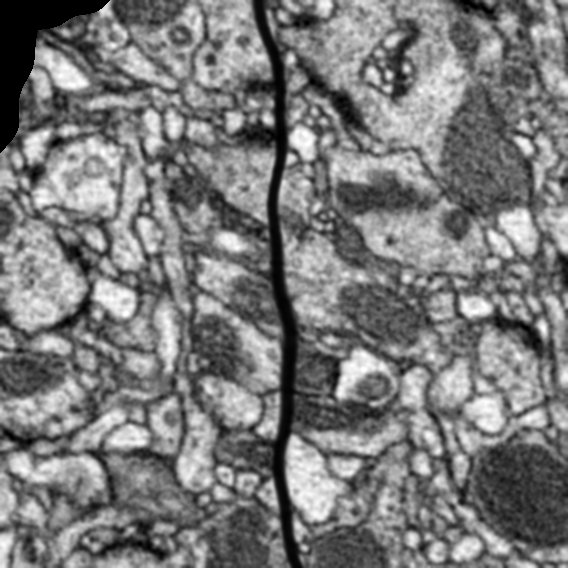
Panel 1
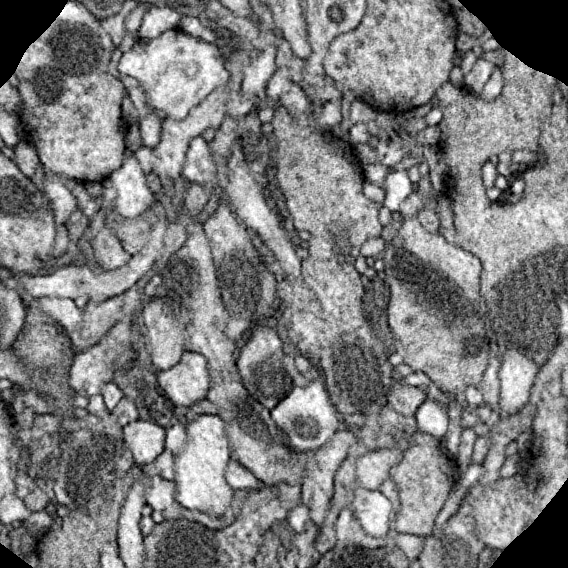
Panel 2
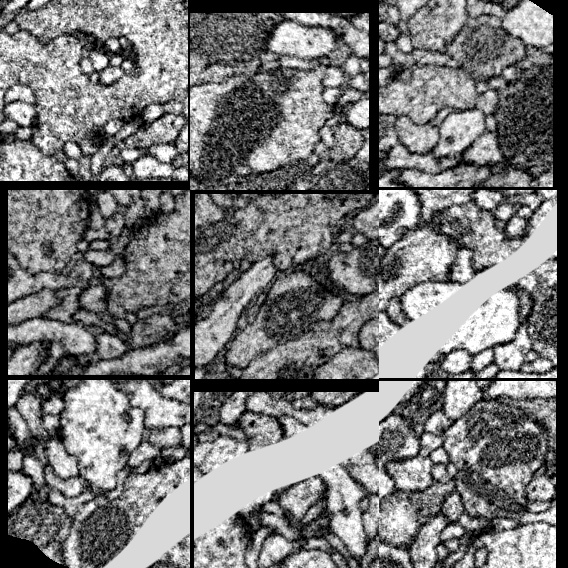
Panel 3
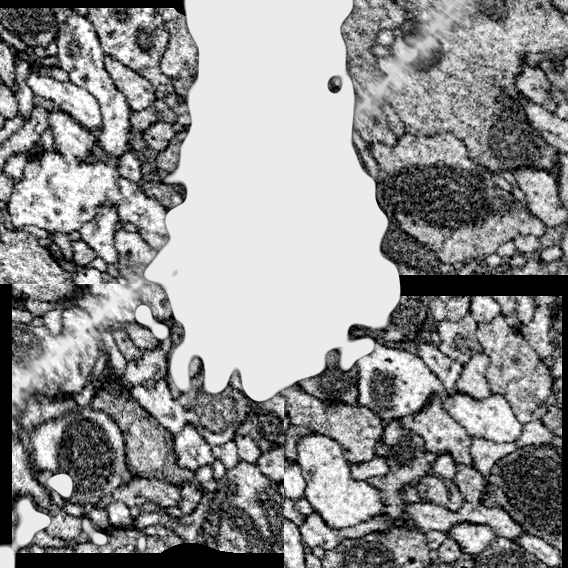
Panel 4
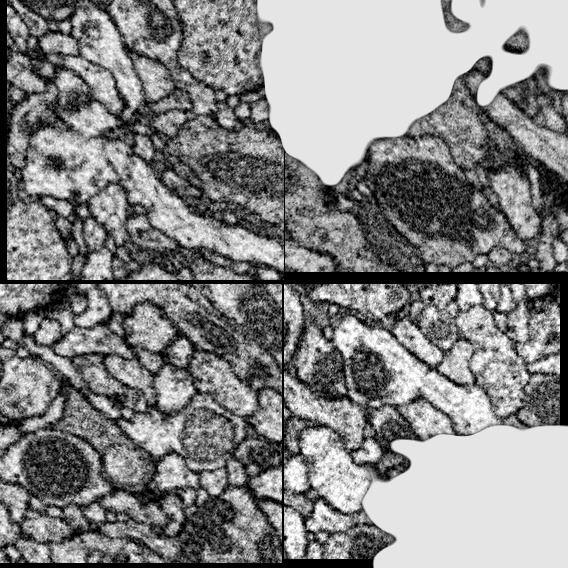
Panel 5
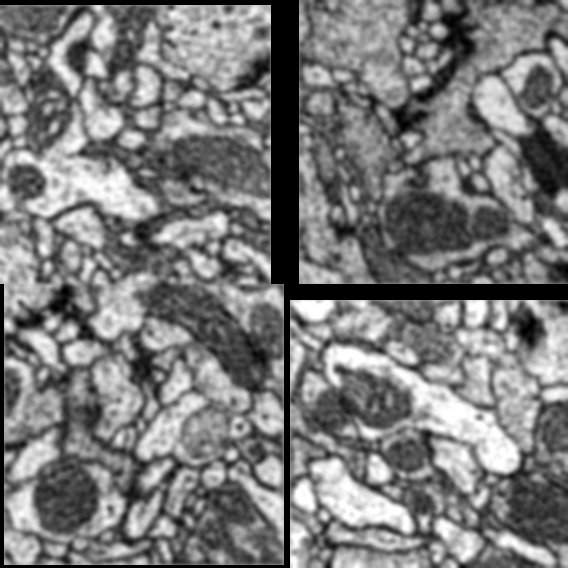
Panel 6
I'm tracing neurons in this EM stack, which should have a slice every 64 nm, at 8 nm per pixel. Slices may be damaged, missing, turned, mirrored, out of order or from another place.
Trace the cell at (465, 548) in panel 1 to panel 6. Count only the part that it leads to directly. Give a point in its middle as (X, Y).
(464, 545)

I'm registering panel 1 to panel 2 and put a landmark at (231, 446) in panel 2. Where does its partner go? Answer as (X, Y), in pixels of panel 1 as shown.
(322, 447)

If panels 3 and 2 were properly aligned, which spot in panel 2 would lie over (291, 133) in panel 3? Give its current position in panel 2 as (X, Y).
(423, 345)

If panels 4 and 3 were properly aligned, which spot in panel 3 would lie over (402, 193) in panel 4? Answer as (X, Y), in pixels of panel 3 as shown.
(224, 157)

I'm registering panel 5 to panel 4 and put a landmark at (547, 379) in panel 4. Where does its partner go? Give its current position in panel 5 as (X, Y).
(526, 372)

